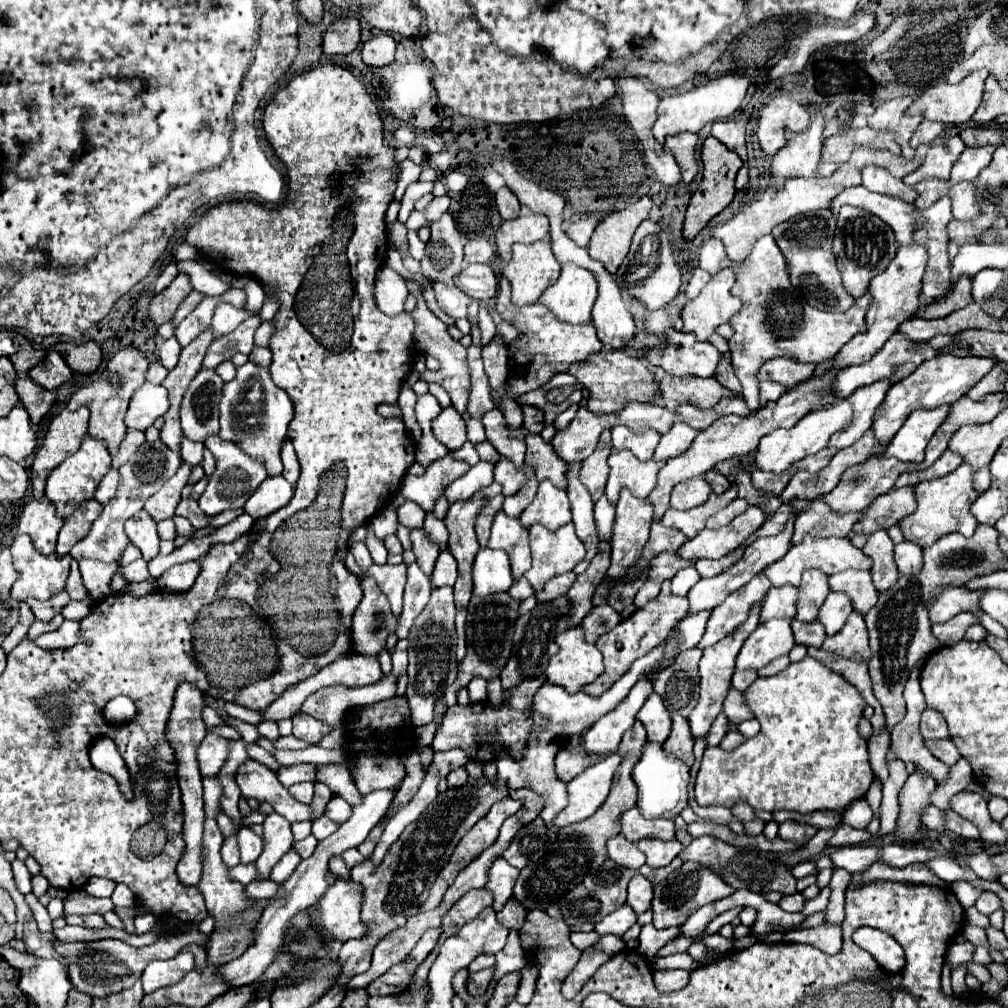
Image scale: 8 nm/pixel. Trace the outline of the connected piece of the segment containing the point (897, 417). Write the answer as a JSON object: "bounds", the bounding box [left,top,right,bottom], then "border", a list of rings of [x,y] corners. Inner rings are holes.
{"bounds":[872,355,996,443],"border":[[[938,355],[930,361],[924,361],[914,373],[910,373],[900,383],[892,385],[886,393],[886,399],[882,401],[882,407],[878,407],[872,423],[872,431],[878,437],[878,441],[886,443],[892,441],[896,431],[904,425],[908,415],[914,409],[934,409],[944,403],[954,403],[970,387],[974,387],[992,367],[996,365],[994,359],[982,359],[982,357],[954,357],[954,355]]]}

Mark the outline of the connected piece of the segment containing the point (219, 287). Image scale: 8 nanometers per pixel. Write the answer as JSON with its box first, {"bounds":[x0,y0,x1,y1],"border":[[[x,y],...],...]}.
{"bounds":[178,261,232,295],"border":[[[180,261],[178,269],[188,273],[192,289],[198,291],[198,293],[204,293],[204,295],[224,295],[232,287],[232,283],[224,283],[216,275],[208,273],[204,269],[204,265],[200,265],[198,261]]]}

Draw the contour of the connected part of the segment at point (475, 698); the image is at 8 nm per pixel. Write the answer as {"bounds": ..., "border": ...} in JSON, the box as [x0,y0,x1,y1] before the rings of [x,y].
{"bounds":[468,677,486,703],"border":[[[474,677],[468,685],[468,695],[472,703],[482,703],[486,701],[486,679],[482,677]]]}

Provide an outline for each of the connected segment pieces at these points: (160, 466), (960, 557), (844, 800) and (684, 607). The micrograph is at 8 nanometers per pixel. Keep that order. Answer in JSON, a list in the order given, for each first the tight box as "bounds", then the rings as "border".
[{"bounds":[70,441,182,561],"border":[[[162,441],[144,443],[144,445],[130,457],[130,461],[120,467],[120,485],[118,485],[116,497],[110,499],[110,501],[104,505],[100,517],[92,523],[90,533],[72,547],[70,555],[72,555],[74,559],[78,559],[78,561],[80,561],[80,559],[118,561],[120,553],[122,553],[122,551],[126,549],[126,545],[130,543],[128,537],[126,537],[126,533],[124,533],[124,523],[142,509],[144,501],[146,501],[150,495],[154,495],[154,493],[162,487],[162,483],[164,483],[166,479],[170,479],[170,477],[178,471],[180,465],[182,465],[182,457],[180,457],[176,451],[172,451],[170,447],[166,447]]]},{"bounds":[866,525,1002,729],"border":[[[978,525],[972,537],[964,537],[958,533],[944,535],[930,547],[922,547],[926,559],[922,569],[912,575],[900,575],[898,581],[878,595],[876,607],[866,613],[866,625],[870,635],[870,679],[874,685],[874,695],[880,701],[886,725],[892,729],[898,721],[906,715],[906,705],[902,697],[904,683],[912,671],[912,667],[920,661],[932,655],[936,649],[940,649],[940,641],[930,633],[930,621],[926,617],[926,603],[934,601],[934,597],[942,591],[942,585],[946,587],[958,587],[966,581],[986,575],[990,567],[994,567],[1002,559],[1002,551],[998,549],[998,531],[990,525]]]},{"bounds":[696,655,874,815],"border":[[[806,655],[798,663],[790,663],[784,671],[772,677],[758,677],[744,693],[744,703],[760,721],[762,729],[756,737],[746,739],[734,751],[710,747],[704,751],[704,759],[696,777],[696,801],[702,807],[722,805],[734,807],[744,801],[752,809],[762,811],[796,811],[802,815],[814,811],[842,813],[852,801],[866,795],[874,781],[874,773],[868,763],[866,739],[858,733],[858,721],[862,719],[862,707],[866,705],[862,695],[846,683],[838,673],[830,671],[814,657]]]},{"bounds":[584,581,688,695],"border":[[[664,581],[658,597],[654,597],[642,609],[636,609],[628,619],[620,621],[610,633],[602,635],[596,641],[596,647],[600,647],[600,653],[604,655],[604,673],[594,683],[586,685],[584,691],[588,695],[602,695],[610,685],[614,685],[630,669],[630,663],[634,663],[634,659],[658,647],[670,635],[670,631],[678,625],[678,621],[686,617],[686,613],[688,613],[688,599],[670,595],[670,581]]]}]

